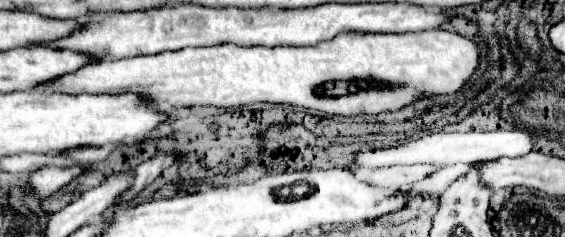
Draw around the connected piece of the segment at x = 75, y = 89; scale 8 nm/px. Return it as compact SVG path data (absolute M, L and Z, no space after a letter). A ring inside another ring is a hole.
M446 29L420 31L420 33L354 33L346 31L336 35L330 41L318 43L314 47L242 47L234 43L222 43L214 47L202 49L180 49L180 51L164 51L148 57L130 57L118 61L102 61L88 63L72 75L64 75L46 83L42 91L58 91L58 93L120 93L132 91L150 95L154 103L172 105L172 107L194 107L194 105L216 105L216 107L240 107L252 103L288 103L304 109L318 109L328 115L340 117L356 117L356 115L378 115L386 111L400 111L408 105L414 105L426 97L438 95L454 95L458 93L476 73L480 65L480 49L478 45L462 37L458 33ZM340 81L350 85L346 95L338 95L336 87Z

